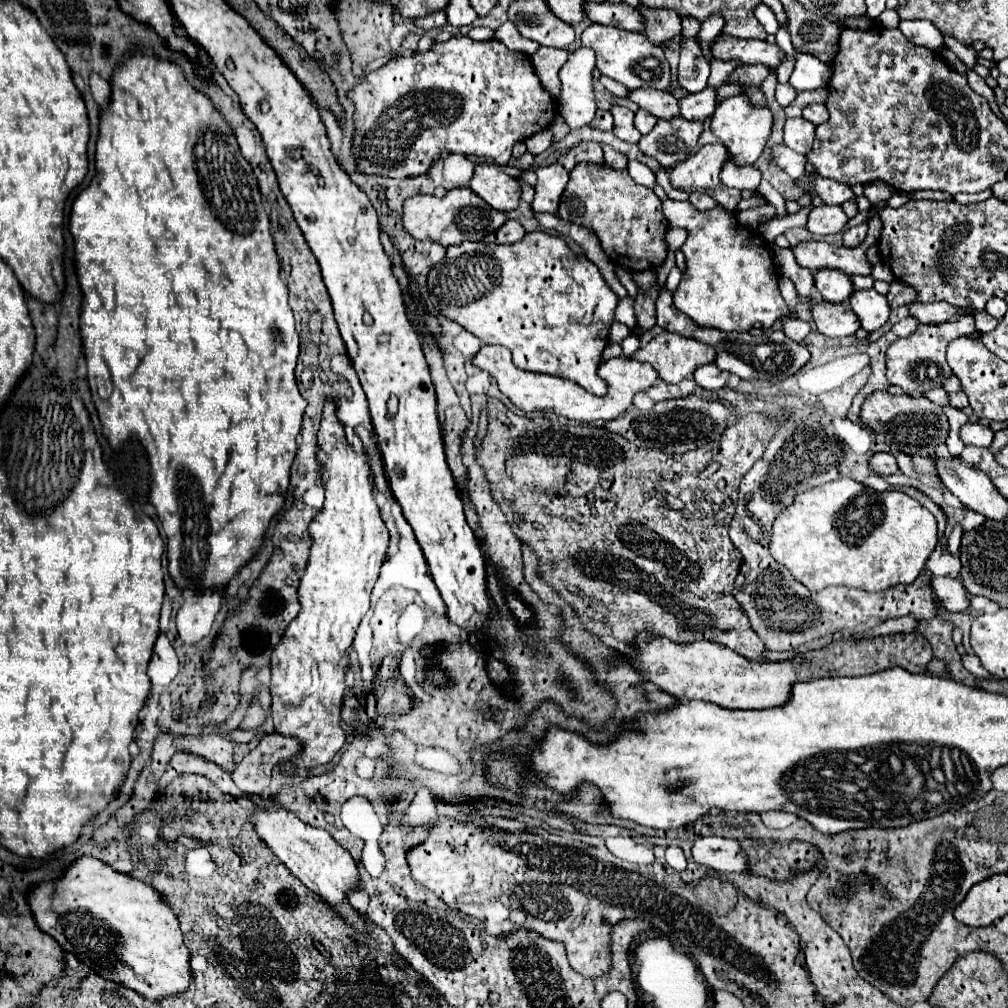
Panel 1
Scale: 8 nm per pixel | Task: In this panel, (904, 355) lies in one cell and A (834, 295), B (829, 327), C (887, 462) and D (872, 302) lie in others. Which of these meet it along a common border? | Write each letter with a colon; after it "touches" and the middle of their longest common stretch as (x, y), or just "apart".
A: apart
B: apart
C: apart
D: apart

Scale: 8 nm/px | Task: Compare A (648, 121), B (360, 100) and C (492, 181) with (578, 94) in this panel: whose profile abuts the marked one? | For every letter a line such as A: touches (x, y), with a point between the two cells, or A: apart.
A: apart
B: touches (556, 106)
C: apart

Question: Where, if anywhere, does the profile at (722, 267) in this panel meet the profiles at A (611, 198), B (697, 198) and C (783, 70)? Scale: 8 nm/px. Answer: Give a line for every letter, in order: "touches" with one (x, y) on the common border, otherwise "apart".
A: touches (663, 214)
B: touches (700, 209)
C: apart

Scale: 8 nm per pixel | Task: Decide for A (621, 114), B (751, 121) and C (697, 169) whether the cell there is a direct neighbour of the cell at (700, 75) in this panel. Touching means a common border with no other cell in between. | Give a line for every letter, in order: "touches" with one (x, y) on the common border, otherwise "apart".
A: apart
B: apart
C: apart

